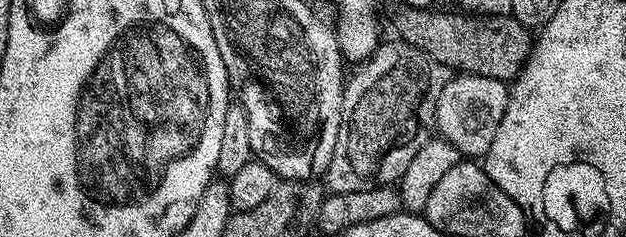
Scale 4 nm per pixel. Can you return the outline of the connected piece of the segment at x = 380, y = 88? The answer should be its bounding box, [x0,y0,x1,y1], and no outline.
[325,38,453,192]

